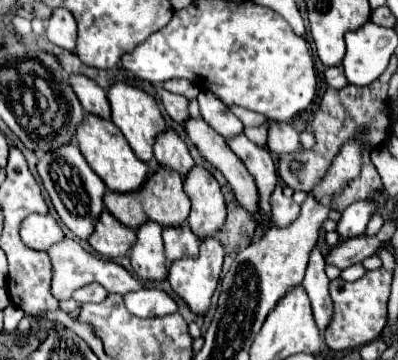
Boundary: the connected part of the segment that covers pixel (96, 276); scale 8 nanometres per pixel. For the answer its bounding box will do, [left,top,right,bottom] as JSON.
[47,237,144,301]

